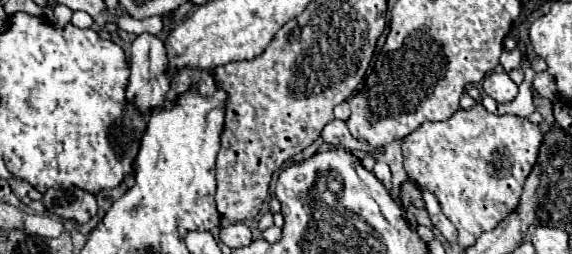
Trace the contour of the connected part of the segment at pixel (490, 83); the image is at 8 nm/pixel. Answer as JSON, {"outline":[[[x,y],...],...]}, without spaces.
{"outline":[[[505,71],[499,73],[489,73],[483,79],[483,91],[495,99],[497,103],[509,103],[517,97],[517,85],[509,79],[509,75]]]}

